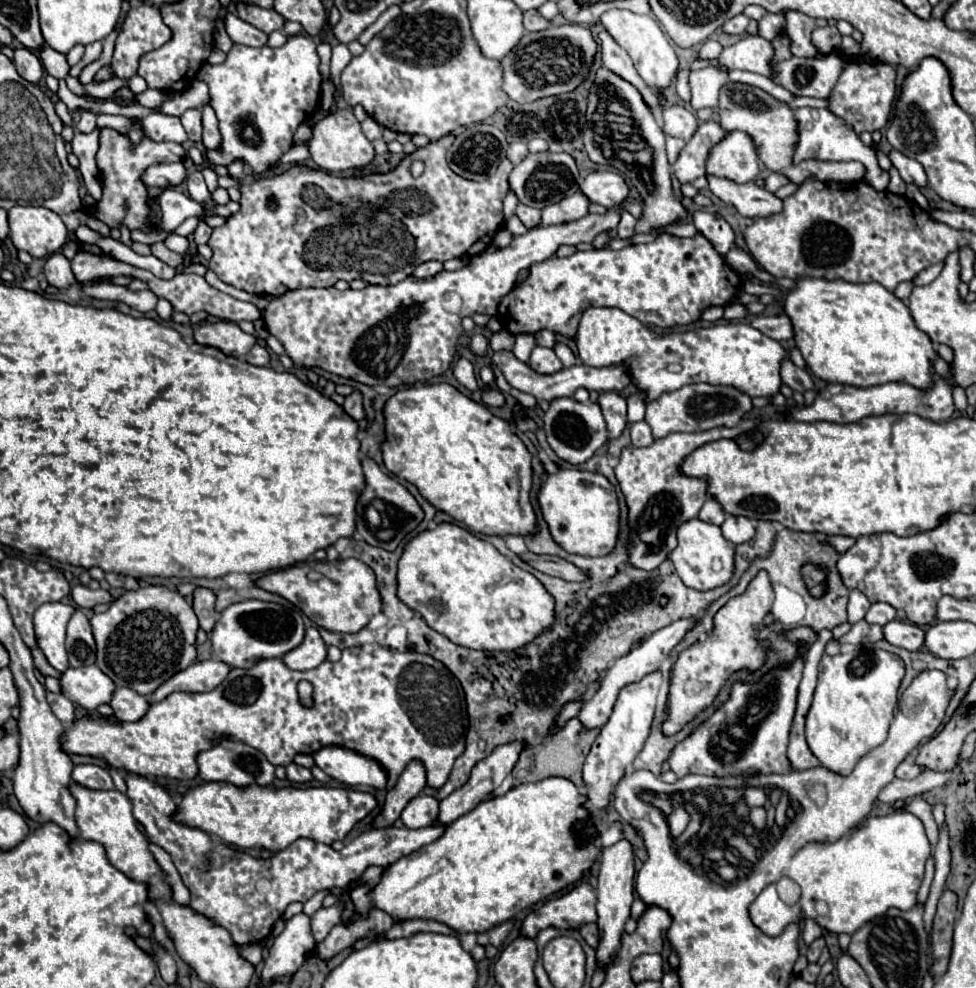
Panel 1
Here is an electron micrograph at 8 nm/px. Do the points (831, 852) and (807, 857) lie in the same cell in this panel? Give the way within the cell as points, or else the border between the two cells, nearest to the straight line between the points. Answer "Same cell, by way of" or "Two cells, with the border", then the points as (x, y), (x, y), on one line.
Same cell, by way of (819, 857)

